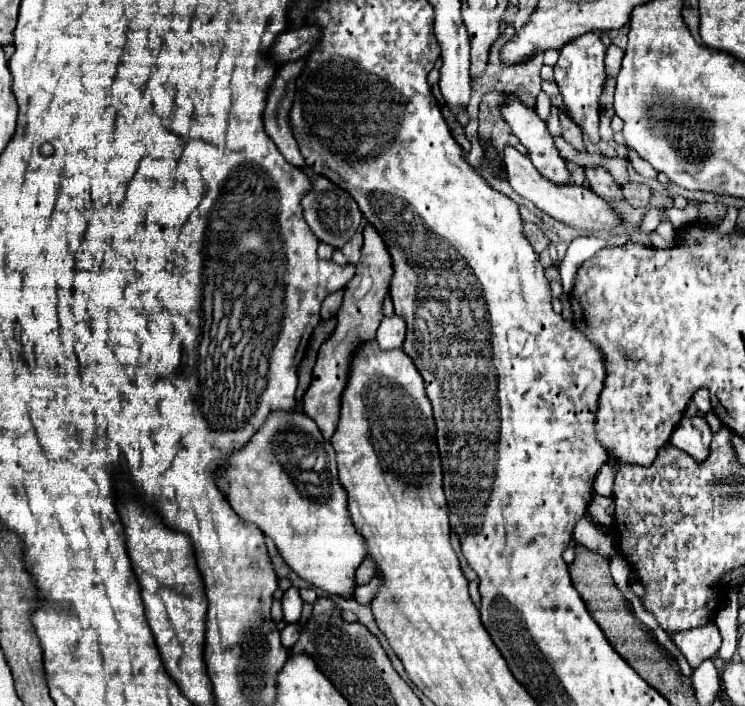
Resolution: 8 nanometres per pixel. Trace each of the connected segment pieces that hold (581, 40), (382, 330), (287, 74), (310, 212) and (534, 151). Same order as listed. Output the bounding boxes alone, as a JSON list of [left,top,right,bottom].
[[555,32,607,144],[377,316,407,350],[263,58,305,168],[303,176,363,248],[499,96,573,186]]

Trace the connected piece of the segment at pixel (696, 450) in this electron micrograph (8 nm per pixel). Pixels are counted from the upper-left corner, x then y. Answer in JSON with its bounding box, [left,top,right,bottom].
[671,416,711,462]

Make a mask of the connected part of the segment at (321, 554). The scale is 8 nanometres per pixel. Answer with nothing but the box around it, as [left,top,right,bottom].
[223,412,367,598]

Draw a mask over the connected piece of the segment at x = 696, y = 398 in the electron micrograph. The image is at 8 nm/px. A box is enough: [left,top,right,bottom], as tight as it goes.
[693,388,711,412]

